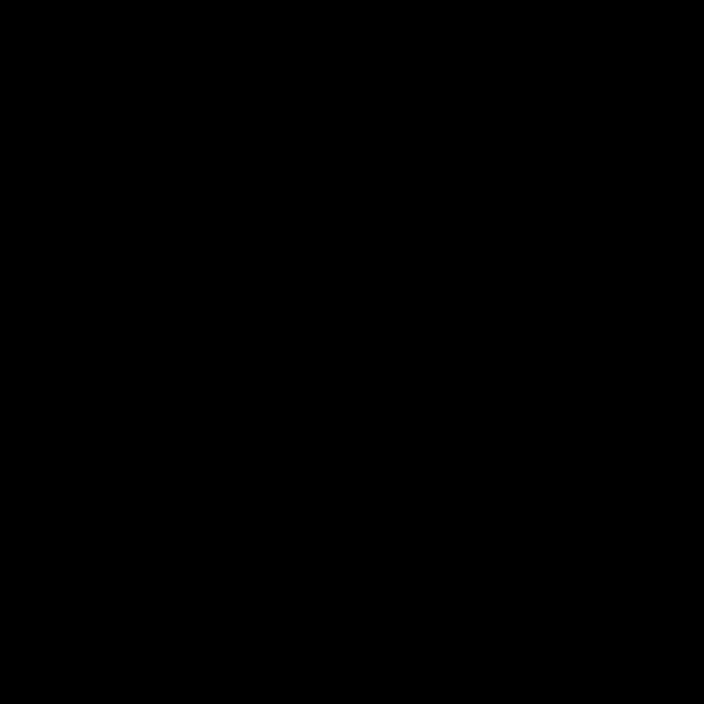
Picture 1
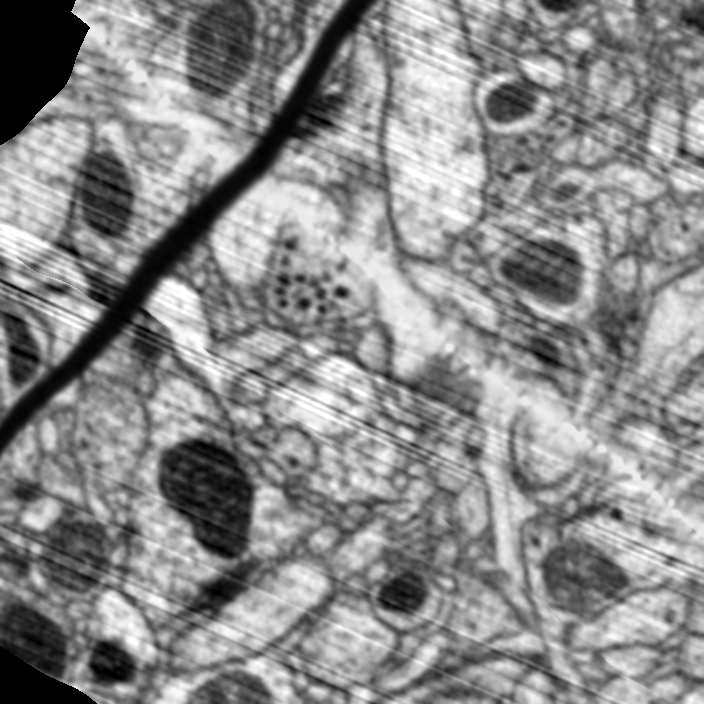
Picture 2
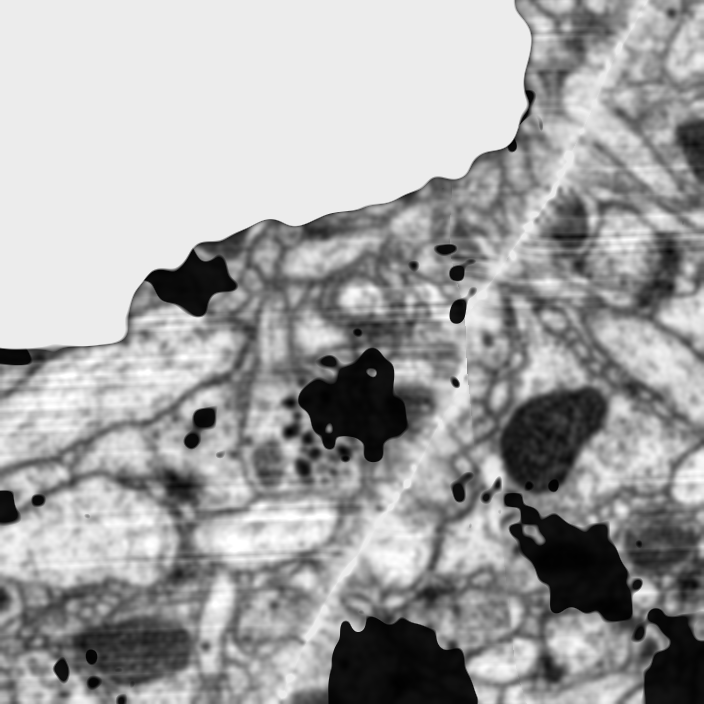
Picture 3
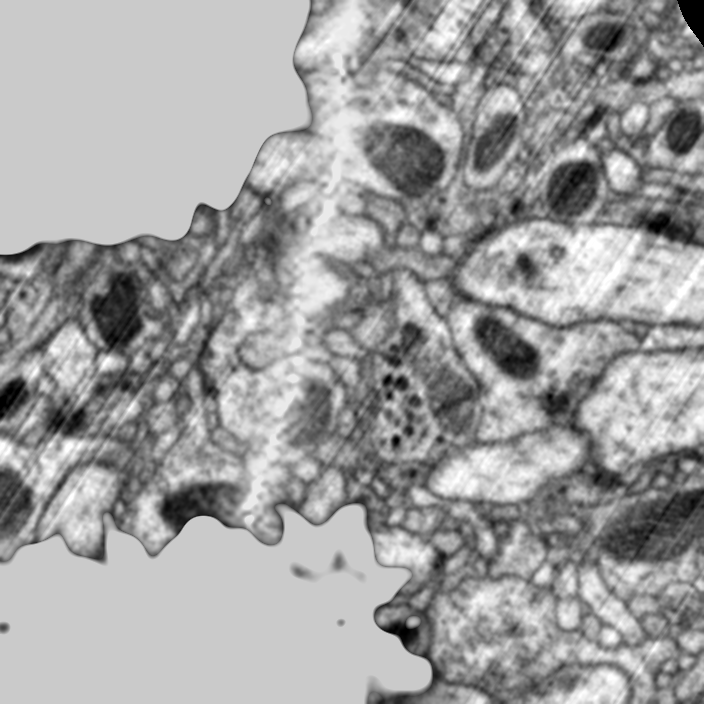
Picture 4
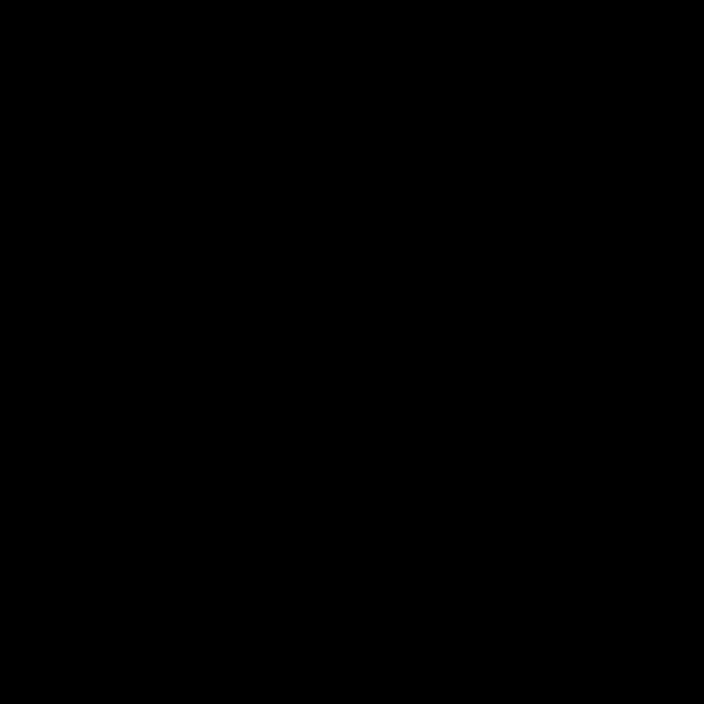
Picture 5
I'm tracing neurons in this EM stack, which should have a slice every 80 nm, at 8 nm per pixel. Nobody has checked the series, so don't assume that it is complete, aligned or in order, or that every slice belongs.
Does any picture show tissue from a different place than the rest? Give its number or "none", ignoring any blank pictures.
none

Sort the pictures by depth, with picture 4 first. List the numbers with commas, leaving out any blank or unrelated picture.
4, 3, 2

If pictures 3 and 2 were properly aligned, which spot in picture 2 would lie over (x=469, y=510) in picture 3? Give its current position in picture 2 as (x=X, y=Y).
(x=213, y=397)

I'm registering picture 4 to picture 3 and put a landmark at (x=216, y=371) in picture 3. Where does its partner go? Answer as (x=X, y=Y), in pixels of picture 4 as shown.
(x=468, y=303)

